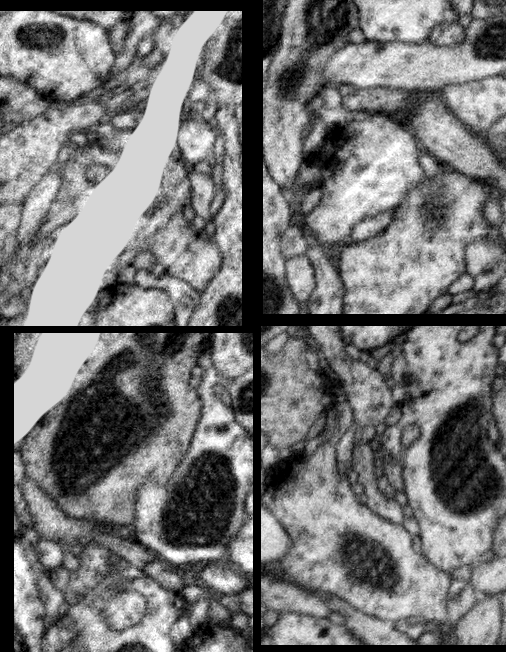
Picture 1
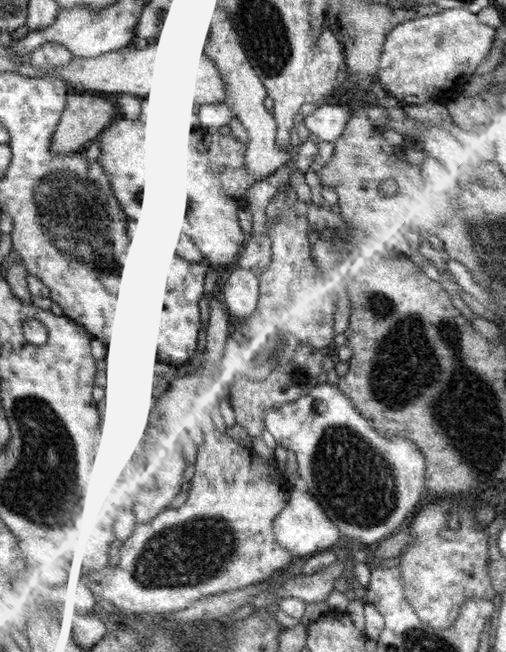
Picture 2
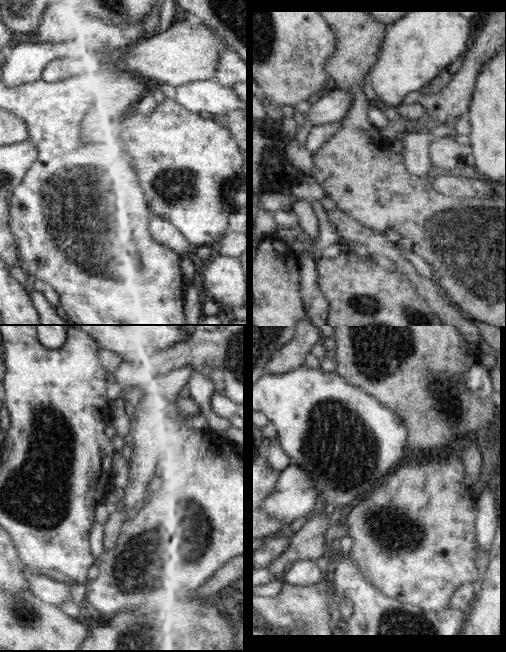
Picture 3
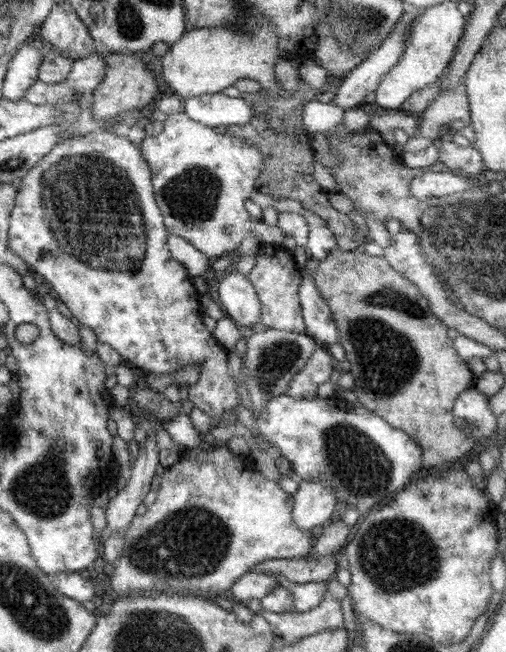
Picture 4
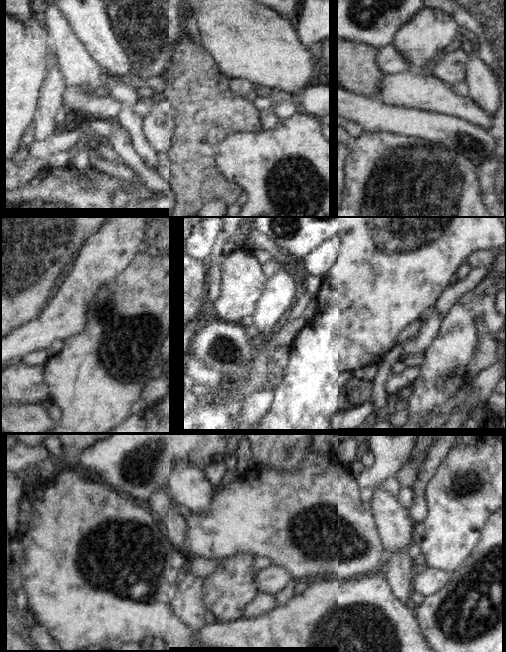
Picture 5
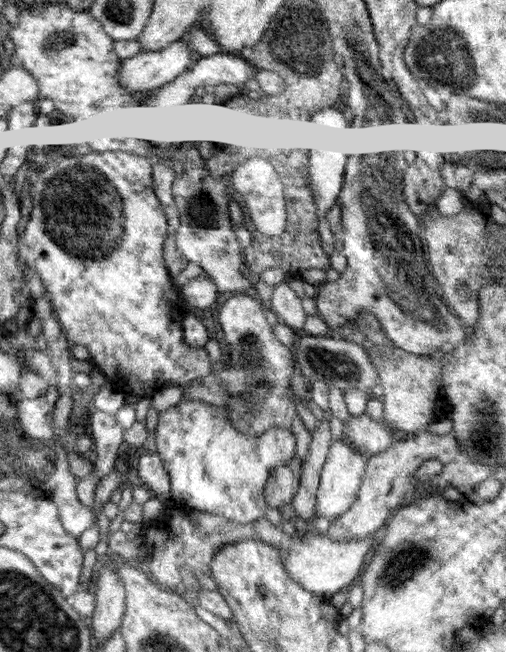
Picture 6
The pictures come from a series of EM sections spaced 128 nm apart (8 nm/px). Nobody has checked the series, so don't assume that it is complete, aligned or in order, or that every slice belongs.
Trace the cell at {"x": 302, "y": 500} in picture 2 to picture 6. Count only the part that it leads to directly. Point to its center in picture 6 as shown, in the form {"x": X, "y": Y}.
{"x": 345, "y": 468}

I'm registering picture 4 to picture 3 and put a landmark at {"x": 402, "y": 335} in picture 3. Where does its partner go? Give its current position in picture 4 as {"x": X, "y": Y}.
{"x": 410, "y": 361}

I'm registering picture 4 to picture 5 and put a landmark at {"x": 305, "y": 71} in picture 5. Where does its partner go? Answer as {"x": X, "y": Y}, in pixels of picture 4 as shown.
{"x": 183, "y": 75}

